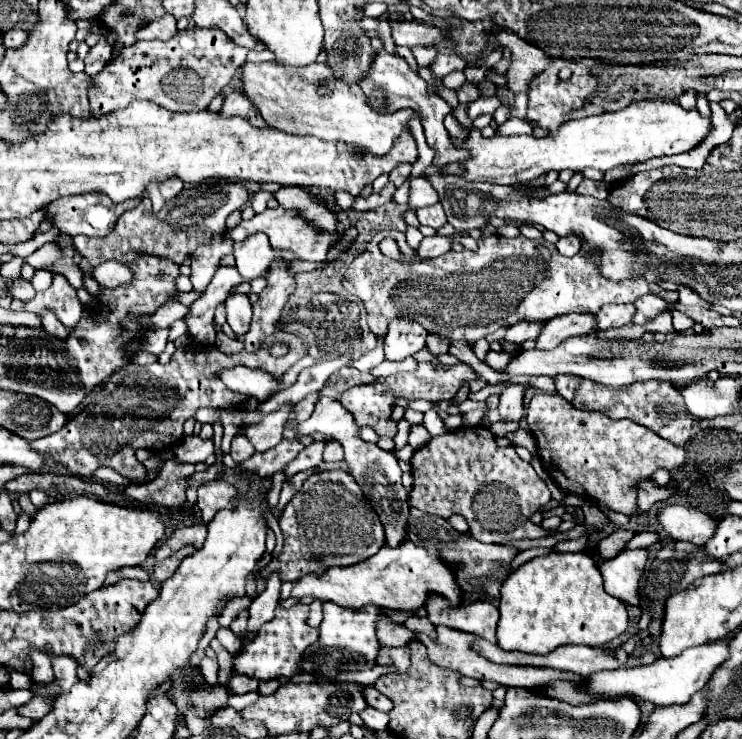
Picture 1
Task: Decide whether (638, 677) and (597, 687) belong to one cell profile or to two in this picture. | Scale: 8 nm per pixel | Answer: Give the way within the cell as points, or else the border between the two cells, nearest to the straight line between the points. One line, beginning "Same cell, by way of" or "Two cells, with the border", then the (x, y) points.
Same cell, by way of (617, 683)

